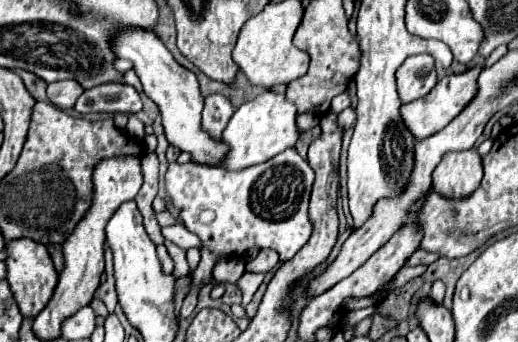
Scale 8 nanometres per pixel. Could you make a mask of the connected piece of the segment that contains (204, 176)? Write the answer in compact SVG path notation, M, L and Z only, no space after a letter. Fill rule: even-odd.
M290 147L288 151L282 151L280 155L272 157L266 163L260 163L256 167L248 167L242 171L224 171L214 165L198 165L194 161L188 163L178 163L172 161L168 165L168 171L164 175L166 183L166 193L172 201L174 207L180 209L180 221L188 231L200 237L202 247L200 247L200 263L198 267L190 273L192 275L192 287L182 303L180 317L190 317L198 303L198 293L204 285L212 283L212 271L216 265L216 259L228 259L228 257L242 257L248 249L258 247L258 249L274 249L278 251L280 259L292 259L294 253L308 241L312 233L312 225L308 221L308 199L310 199L310 189L314 181L314 171L310 165L298 155L296 147Z

